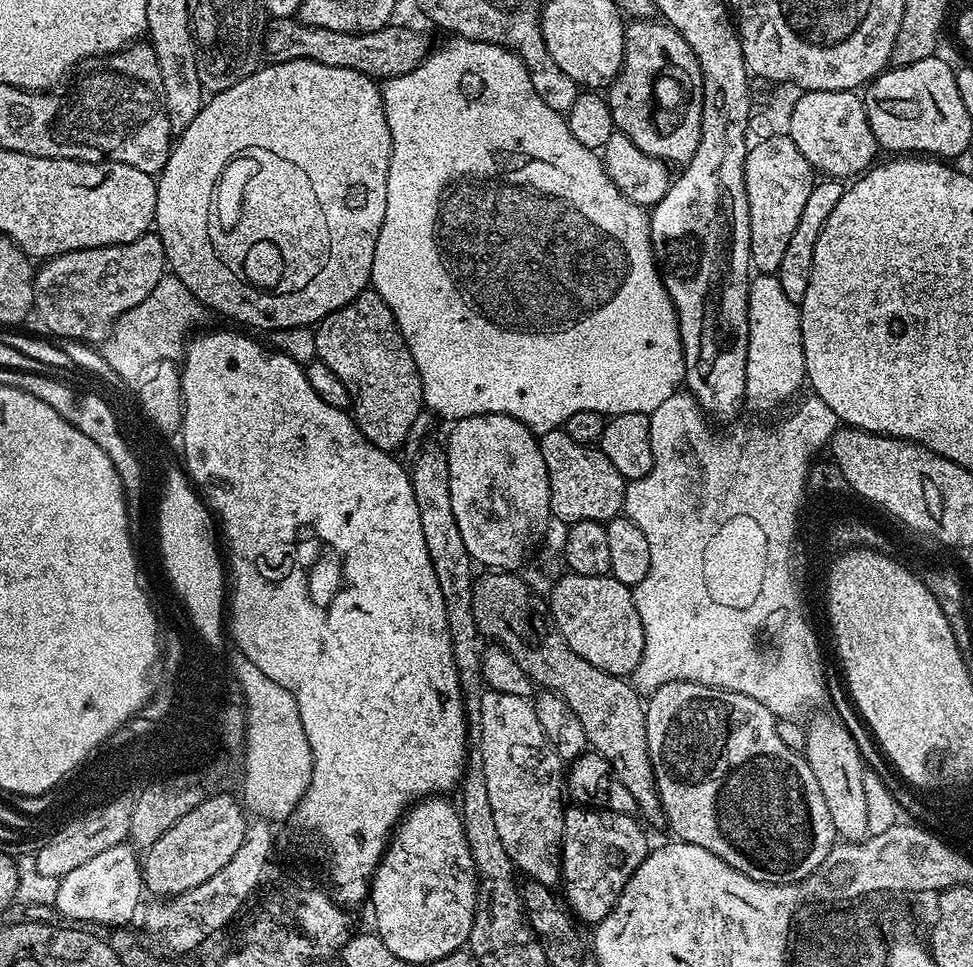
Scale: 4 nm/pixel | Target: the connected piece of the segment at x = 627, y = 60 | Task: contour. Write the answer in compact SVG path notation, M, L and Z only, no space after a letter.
M660 18L633 19L631 23L625 27L624 61L620 67L620 72L618 75L616 75L616 79L613 80L606 89L606 99L608 101L608 105L610 106L610 114L616 123L616 131L626 134L626 138L630 138L630 142L634 142L634 146L638 146L638 150L642 150L642 154L658 158L669 166L683 166L690 162L690 158L694 158L694 150L698 150L698 142L700 141L700 127L702 126L703 89L704 75L700 69L698 58L694 54L692 47L686 42L686 38L682 38L682 34L678 34L678 30L674 30L667 24L667 22Z

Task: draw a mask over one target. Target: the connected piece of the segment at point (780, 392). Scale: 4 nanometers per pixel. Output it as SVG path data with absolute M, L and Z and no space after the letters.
M756 274L748 285L748 357L746 358L747 407L776 408L806 384L806 358L802 350L800 309L786 298L774 274Z

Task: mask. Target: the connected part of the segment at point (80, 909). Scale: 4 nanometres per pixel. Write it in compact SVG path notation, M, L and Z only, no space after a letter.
M128 842L111 846L102 854L95 855L90 862L75 867L59 881L55 911L68 919L65 921L79 922L84 926L131 925L140 908L140 899L146 896L142 860L137 849Z

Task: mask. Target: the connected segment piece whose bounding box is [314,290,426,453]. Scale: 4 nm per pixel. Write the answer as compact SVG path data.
M365 290L314 329L316 355L342 378L352 399L350 415L363 436L383 452L395 453L396 448L408 444L411 426L426 408L424 387L390 306L375 290Z

